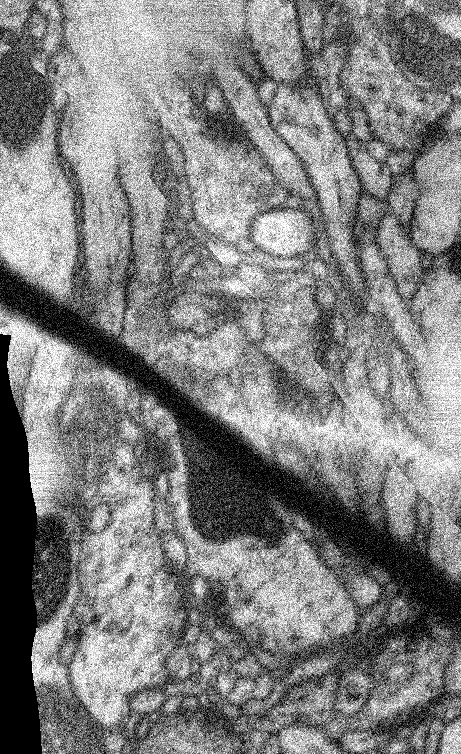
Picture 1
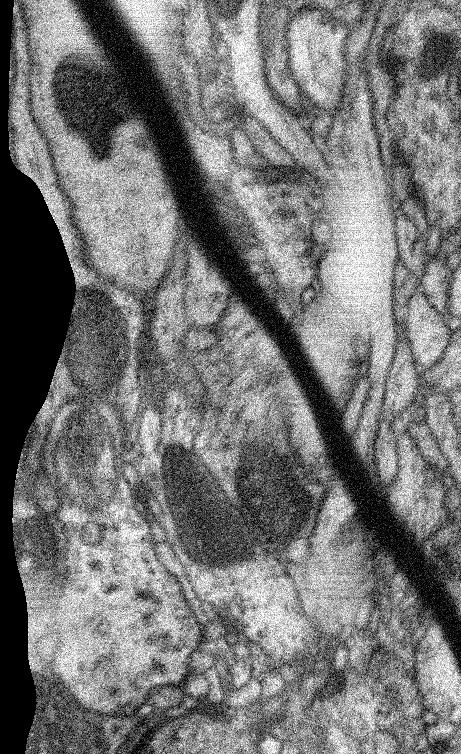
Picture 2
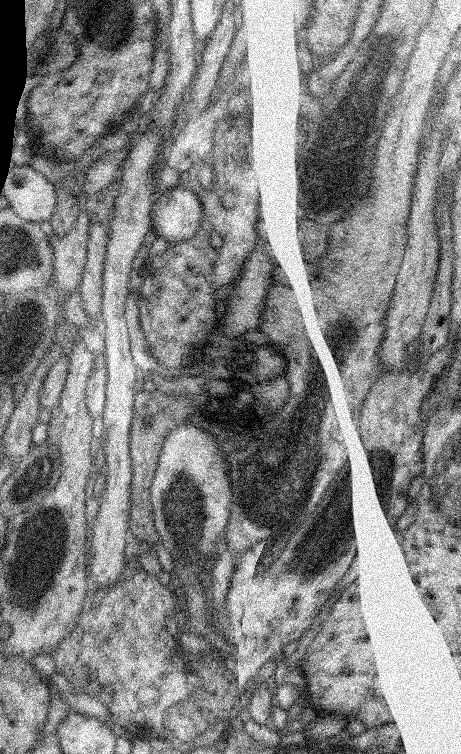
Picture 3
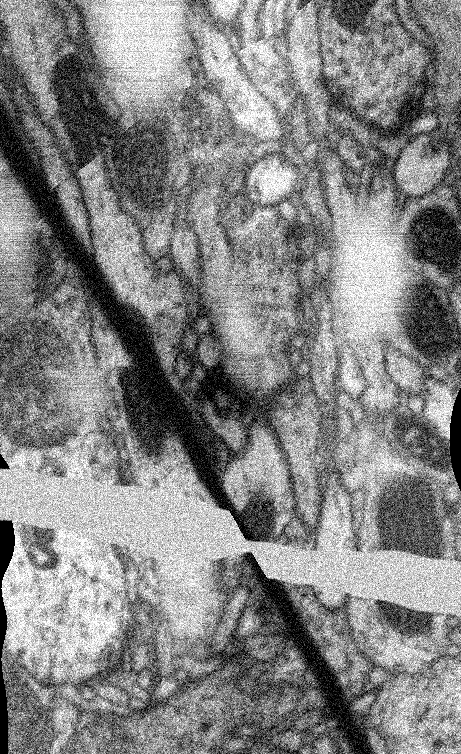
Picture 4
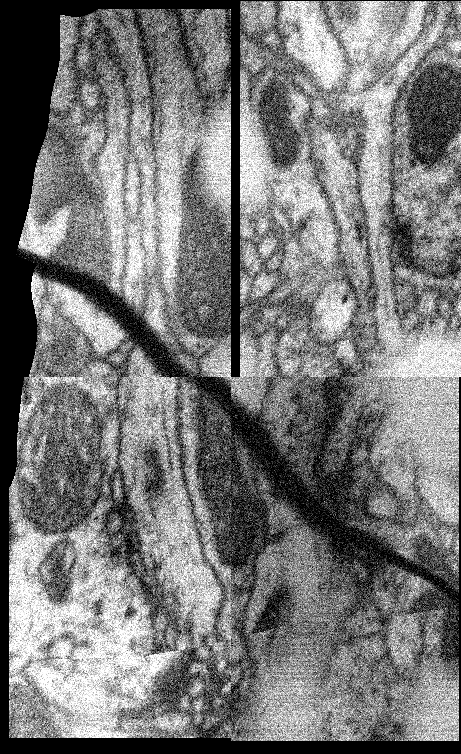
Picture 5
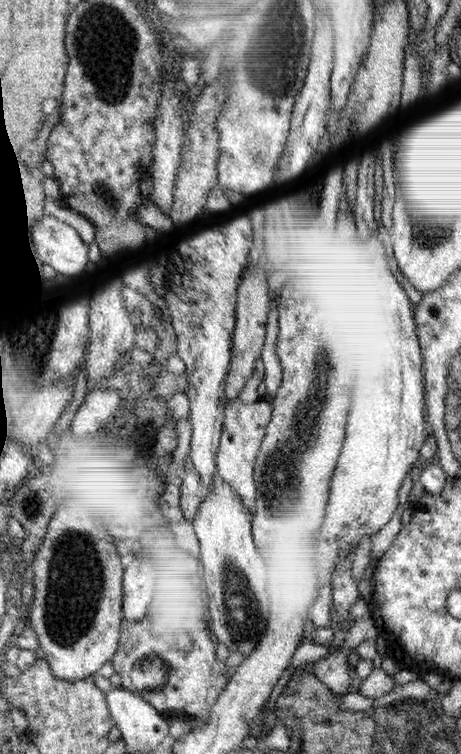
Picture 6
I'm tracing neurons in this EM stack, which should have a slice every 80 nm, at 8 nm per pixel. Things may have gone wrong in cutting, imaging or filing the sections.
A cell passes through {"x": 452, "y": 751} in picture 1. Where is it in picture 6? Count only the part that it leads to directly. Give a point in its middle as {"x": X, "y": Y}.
{"x": 139, "y": 728}

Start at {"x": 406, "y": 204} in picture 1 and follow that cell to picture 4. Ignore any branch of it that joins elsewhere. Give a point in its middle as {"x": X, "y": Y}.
{"x": 381, "y": 200}

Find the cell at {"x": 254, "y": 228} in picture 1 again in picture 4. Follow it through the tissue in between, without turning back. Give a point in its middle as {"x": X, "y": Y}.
{"x": 273, "y": 180}

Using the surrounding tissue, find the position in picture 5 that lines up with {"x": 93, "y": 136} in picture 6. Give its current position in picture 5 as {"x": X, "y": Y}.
{"x": 445, "y": 194}

